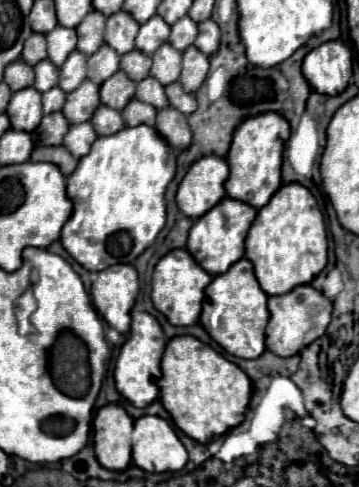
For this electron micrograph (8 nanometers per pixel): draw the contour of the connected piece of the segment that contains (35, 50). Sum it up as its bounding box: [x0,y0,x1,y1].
[22,33,46,65]

